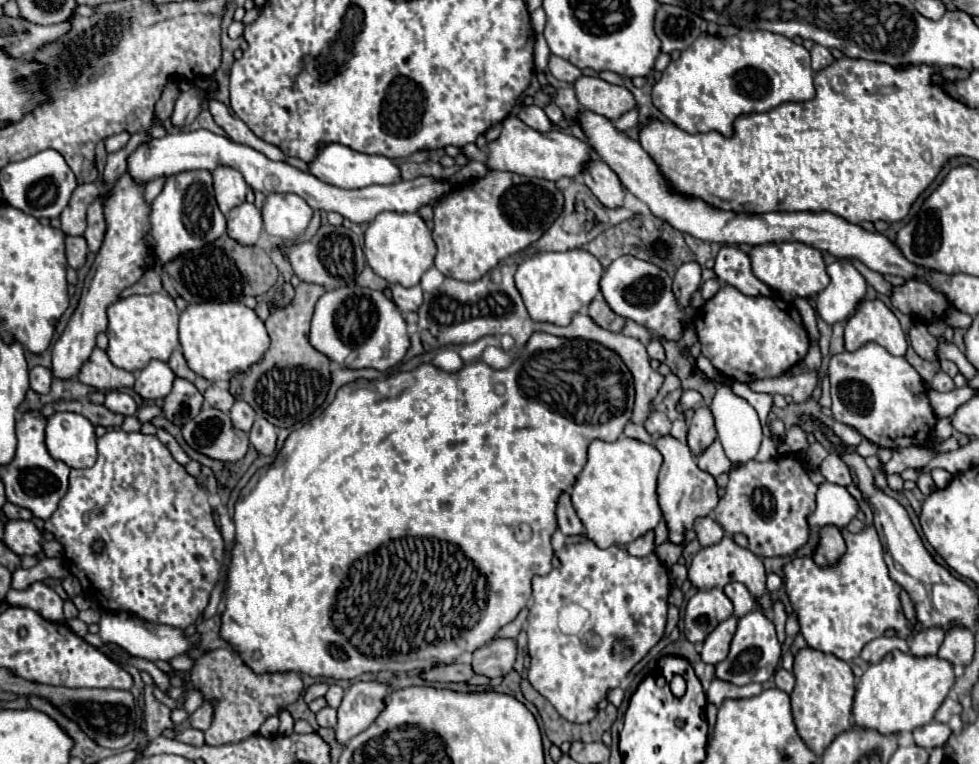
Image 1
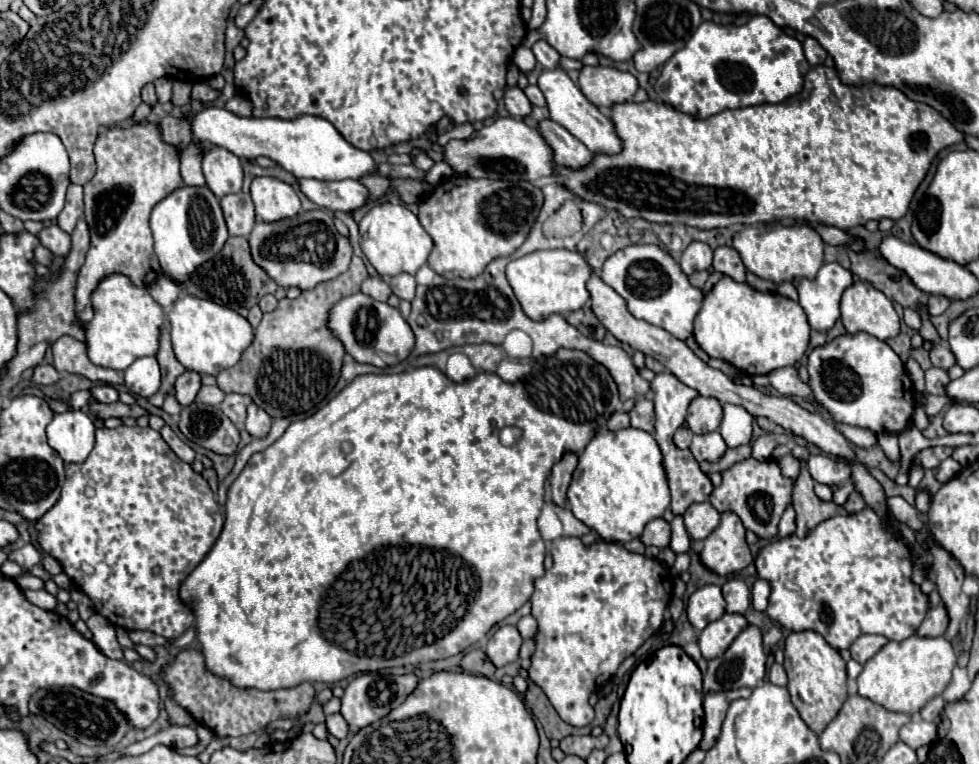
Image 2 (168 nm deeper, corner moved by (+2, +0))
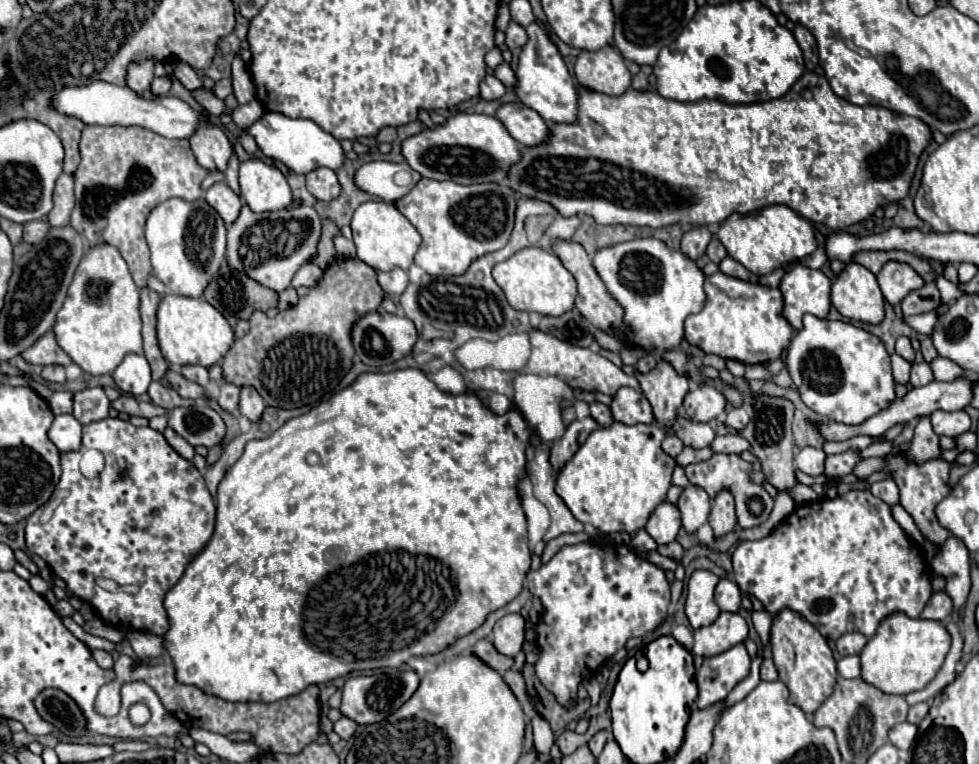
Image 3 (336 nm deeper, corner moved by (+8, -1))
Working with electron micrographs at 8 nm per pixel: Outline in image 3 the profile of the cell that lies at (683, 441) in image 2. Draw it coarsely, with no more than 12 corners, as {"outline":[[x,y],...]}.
{"outline":[[666,436],[662,448],[672,458],[682,452],[678,436]]}

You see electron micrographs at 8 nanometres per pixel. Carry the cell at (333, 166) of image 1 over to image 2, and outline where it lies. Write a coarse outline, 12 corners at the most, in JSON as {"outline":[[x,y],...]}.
{"outline":[[208,107],[194,139],[240,159],[266,155],[294,177],[376,175],[332,123],[236,117]]}

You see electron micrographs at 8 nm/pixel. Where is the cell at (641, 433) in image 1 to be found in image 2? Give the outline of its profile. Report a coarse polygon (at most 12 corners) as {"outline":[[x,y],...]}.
{"outline":[[616,413],[606,425],[610,431],[630,427],[626,413]]}

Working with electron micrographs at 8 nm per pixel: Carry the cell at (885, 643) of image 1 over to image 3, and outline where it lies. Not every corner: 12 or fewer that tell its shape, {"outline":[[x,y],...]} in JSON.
{"outline":[[860,632],[842,634],[836,640],[840,656],[860,654],[866,636]]}

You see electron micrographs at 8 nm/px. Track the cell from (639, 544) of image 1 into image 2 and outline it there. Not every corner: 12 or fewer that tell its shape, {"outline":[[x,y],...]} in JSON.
{"outline":[[664,519],[648,523],[640,539],[646,547],[664,549],[670,525]]}

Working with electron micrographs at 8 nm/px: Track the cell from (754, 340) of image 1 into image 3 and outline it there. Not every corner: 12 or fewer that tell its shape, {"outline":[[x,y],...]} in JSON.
{"outline":[[716,272],[684,322],[706,354],[762,364],[794,330],[778,288]]}

